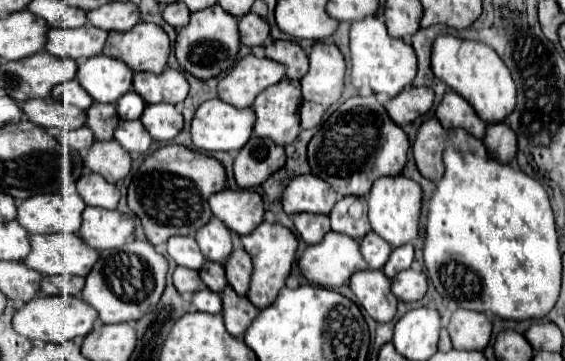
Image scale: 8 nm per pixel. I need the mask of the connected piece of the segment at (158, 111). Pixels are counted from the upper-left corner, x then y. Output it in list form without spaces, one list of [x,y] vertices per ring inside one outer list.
[[[147,105],[141,123],[155,141],[171,141],[183,129],[183,115],[175,105]]]

